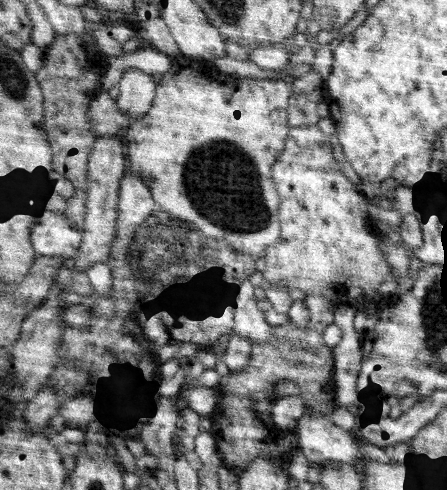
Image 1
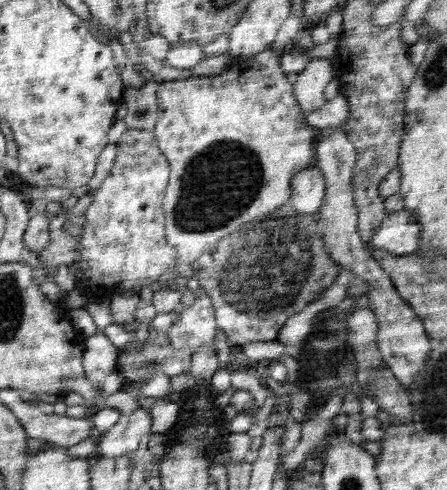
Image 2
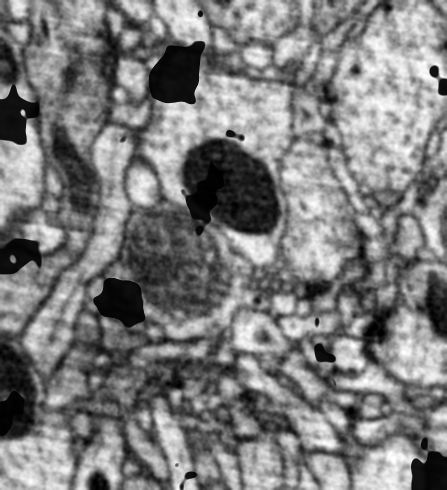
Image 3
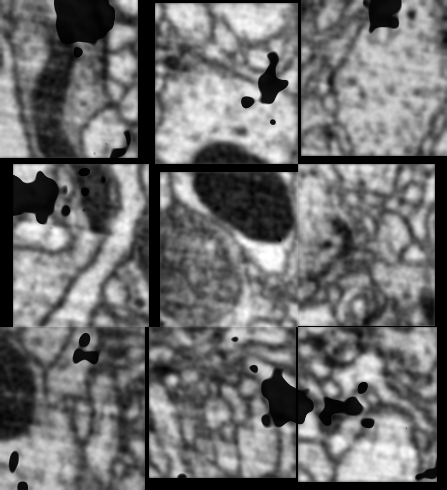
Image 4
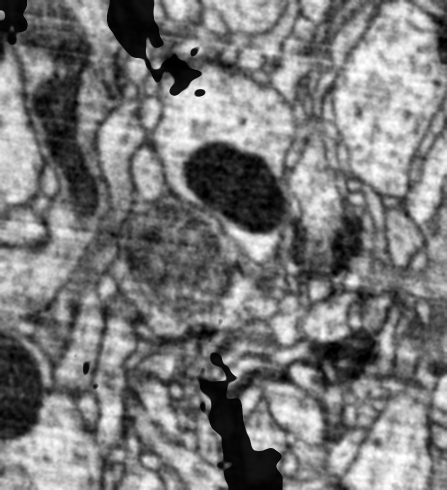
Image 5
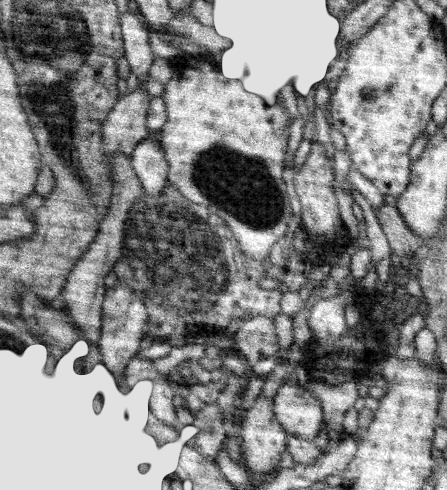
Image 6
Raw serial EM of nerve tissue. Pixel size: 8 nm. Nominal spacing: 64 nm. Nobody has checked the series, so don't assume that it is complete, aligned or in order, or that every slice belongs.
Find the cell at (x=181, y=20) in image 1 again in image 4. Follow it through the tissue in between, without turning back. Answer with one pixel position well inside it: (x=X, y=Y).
(x=192, y=20)

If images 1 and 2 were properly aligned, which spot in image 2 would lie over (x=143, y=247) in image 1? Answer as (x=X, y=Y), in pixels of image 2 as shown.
(x=303, y=247)

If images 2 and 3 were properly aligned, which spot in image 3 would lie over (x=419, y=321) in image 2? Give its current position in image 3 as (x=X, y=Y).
(x=27, y=321)

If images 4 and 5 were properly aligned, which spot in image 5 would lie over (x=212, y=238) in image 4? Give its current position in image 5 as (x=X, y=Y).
(x=202, y=230)

